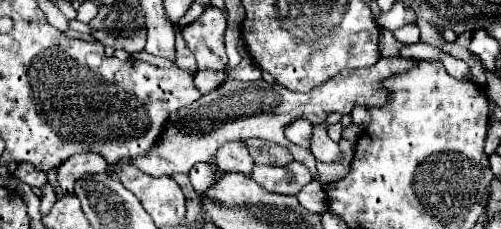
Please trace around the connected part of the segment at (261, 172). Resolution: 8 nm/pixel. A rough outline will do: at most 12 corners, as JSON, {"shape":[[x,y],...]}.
{"shape":[[296,160],[282,168],[254,164],[250,176],[276,194],[298,194],[314,180]]}

